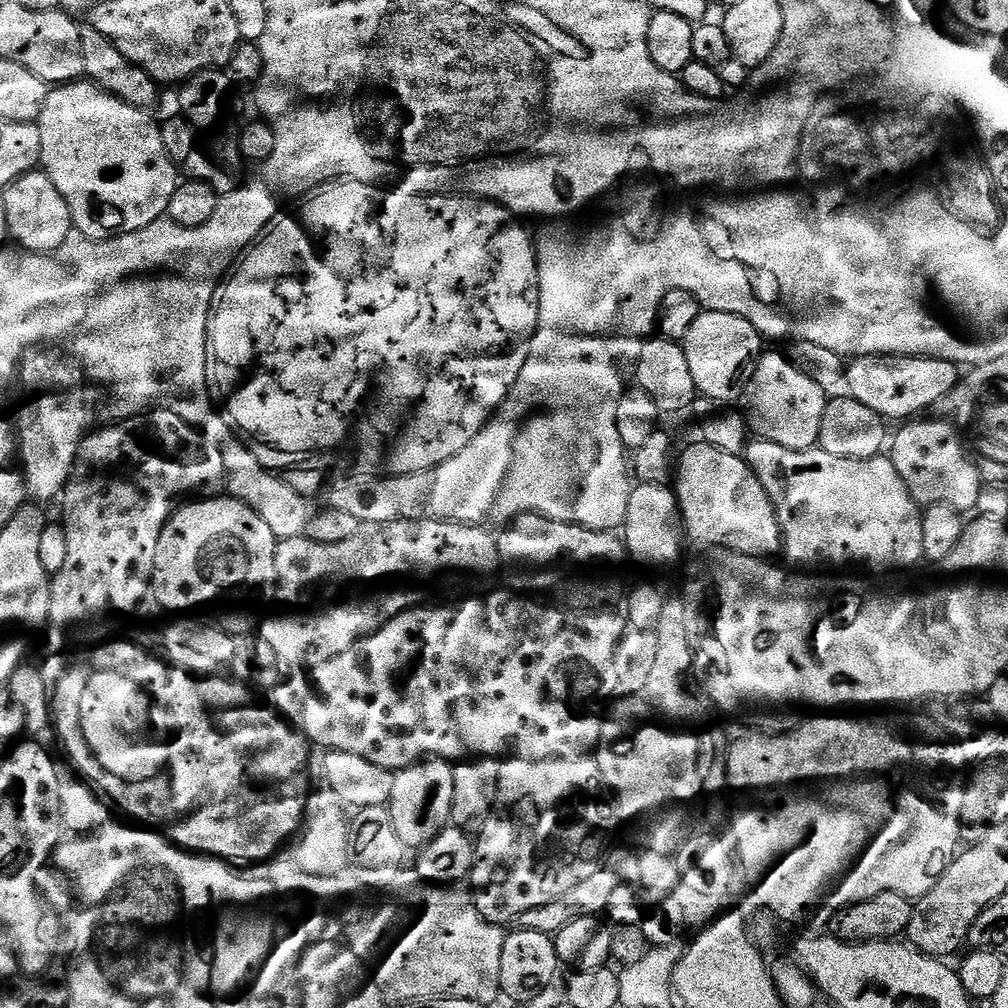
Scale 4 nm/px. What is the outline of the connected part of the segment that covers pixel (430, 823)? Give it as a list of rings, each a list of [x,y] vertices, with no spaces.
[[[431,759],[395,773],[386,816],[405,849],[425,848],[443,828],[449,827],[454,806],[454,774],[441,760]]]

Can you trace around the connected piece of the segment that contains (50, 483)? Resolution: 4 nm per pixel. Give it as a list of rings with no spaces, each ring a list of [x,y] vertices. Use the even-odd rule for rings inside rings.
[[[32,350],[25,355],[19,369],[19,383],[36,392],[52,392],[55,388],[68,388],[53,396],[40,396],[24,412],[24,421],[18,424],[18,460],[24,463],[22,475],[27,495],[33,501],[45,502],[63,493],[68,485],[72,467],[80,445],[93,431],[92,419],[96,416],[96,394],[90,388],[76,388],[82,380],[79,367],[67,355],[59,356],[56,350]]]

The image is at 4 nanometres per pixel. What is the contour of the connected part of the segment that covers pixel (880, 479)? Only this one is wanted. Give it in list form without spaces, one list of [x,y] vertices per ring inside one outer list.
[[[759,438],[753,439],[748,447],[742,453],[749,466],[756,472],[758,482],[770,494],[772,505],[776,508],[780,529],[784,535],[784,547],[782,549],[783,559],[788,559],[790,563],[797,564],[797,569],[808,570],[804,568],[908,568],[911,564],[921,563],[924,560],[924,551],[922,550],[922,518],[920,517],[922,508],[916,504],[907,490],[906,482],[902,482],[902,474],[894,466],[894,462],[887,455],[881,454],[870,458],[869,460],[855,460],[854,458],[834,458],[834,454],[826,454],[826,450],[814,447],[808,448],[805,452],[790,450],[778,446],[769,440]]]

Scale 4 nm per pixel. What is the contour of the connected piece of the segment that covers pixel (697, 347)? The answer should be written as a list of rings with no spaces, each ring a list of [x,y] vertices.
[[[704,310],[694,326],[690,326],[682,347],[697,393],[705,400],[715,400],[717,405],[732,406],[735,400],[737,403],[743,397],[750,378],[754,378],[766,340],[758,330],[754,330],[754,326],[750,326],[750,322],[746,322],[746,318],[738,314]]]

